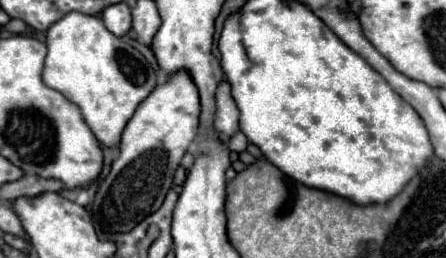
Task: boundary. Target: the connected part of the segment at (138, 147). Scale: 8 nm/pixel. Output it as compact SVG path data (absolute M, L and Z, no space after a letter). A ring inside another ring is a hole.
M178 70L168 76L164 84L158 84L146 100L142 100L128 120L120 154L112 164L108 178L100 184L92 218L98 232L128 232L144 216L156 212L164 202L166 192L172 188L172 176L180 166L182 156L186 154L190 142L198 136L200 126L200 94L198 86L186 70Z

